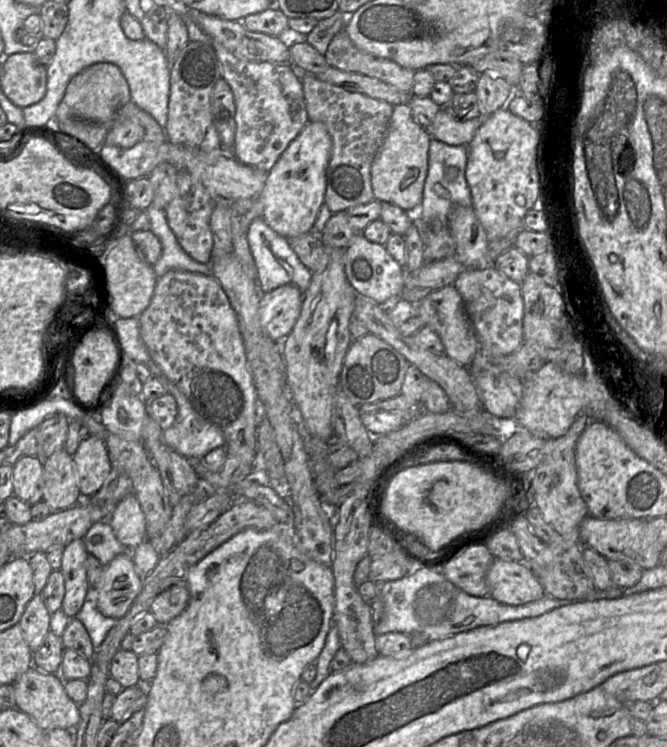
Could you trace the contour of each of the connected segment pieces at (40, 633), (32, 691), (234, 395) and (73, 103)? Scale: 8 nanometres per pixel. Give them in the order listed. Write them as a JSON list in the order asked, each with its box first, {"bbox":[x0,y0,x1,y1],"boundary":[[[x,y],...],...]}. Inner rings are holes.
[{"bbox":[19,593,57,652],"boundary":[[[41,593],[35,594],[30,600],[19,621],[24,638],[33,652],[41,646],[56,623],[57,618],[47,609]]]},{"bbox":[13,668,80,731],"boundary":[[[29,668],[13,683],[16,708],[27,713],[44,731],[55,728],[74,730],[80,723],[79,705],[66,693],[60,674],[45,673]]]},{"bbox":[138,270,265,477],"boundary":[[[170,270],[157,278],[151,302],[138,318],[142,340],[153,361],[159,366],[165,376],[184,394],[195,411],[222,432],[226,440],[225,447],[227,453],[235,455],[240,464],[242,464],[242,477],[251,477],[251,472],[258,468],[256,431],[265,415],[263,415],[263,409],[260,407],[254,380],[248,368],[243,337],[236,315],[220,283],[212,275],[191,273],[183,270]]]},{"bbox":[54,62,130,123],"boundary":[[[110,62],[94,63],[75,75],[68,83],[57,107],[54,121],[82,118],[100,123],[113,122],[115,113],[130,101],[130,89],[120,68]]]}]

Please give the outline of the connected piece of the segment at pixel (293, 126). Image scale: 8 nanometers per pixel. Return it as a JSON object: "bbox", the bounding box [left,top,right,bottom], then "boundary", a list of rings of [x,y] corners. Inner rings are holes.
{"bbox":[211,40,309,174],"boundary":[[[215,40],[211,46],[236,105],[232,153],[241,163],[267,174],[309,121],[299,72],[291,64],[240,59]]]}

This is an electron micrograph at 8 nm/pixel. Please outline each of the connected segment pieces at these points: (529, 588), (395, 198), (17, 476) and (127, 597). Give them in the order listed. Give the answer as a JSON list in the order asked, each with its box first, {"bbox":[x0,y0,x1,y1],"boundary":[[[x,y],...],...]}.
[{"bbox":[487,558,545,605],"boundary":[[[495,558],[487,573],[489,595],[508,605],[538,600],[545,591],[533,571],[523,561]]]},{"bbox":[370,104,431,213],"boundary":[[[408,104],[393,106],[386,135],[371,164],[370,178],[374,199],[416,213],[422,202],[428,171],[428,150],[431,136],[412,116]]]},{"bbox":[12,456,43,505],"boundary":[[[37,456],[20,458],[13,465],[12,485],[13,495],[29,505],[43,501],[43,459]]]},{"bbox":[92,551,143,619],"boundary":[[[129,551],[104,566],[92,596],[103,615],[120,619],[128,613],[142,588],[143,578],[137,574],[132,551]]]}]

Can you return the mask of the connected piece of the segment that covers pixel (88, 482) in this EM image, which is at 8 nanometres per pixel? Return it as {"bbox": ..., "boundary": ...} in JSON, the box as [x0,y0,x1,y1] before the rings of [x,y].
{"bbox":[73,436,112,499],"boundary":[[[87,436],[73,455],[82,499],[90,498],[108,478],[112,464],[103,438]]]}

